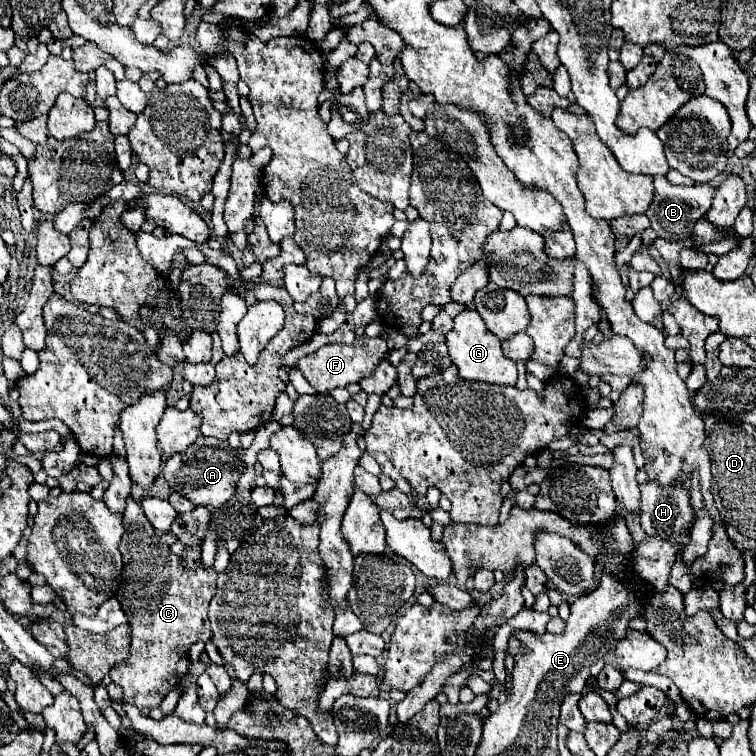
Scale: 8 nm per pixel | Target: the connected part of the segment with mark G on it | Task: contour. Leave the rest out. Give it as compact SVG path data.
M461 311L455 319L453 329L447 333L447 345L449 345L449 357L457 365L459 375L473 381L493 383L493 385L515 385L517 381L517 365L509 361L501 351L501 341L485 329L485 323L475 311Z

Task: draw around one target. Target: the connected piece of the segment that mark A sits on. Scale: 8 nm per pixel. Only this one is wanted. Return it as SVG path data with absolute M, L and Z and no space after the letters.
M199 435L197 441L191 443L187 451L171 455L167 459L167 463L163 467L163 477L167 479L171 489L175 489L179 495L187 497L193 505L221 507L235 495L237 481L245 471L243 455L245 455L243 449L233 449L225 439Z

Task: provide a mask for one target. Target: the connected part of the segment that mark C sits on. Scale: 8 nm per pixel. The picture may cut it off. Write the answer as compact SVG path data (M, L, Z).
M131 495L125 507L125 535L119 551L123 555L123 573L117 599L129 617L131 625L131 653L123 663L117 663L109 677L123 687L123 701L137 709L155 709L165 695L179 687L189 673L187 651L197 641L211 639L211 626L207 609L215 595L215 571L199 567L195 573L187 573L181 559L159 541L157 531L143 515L141 503Z

